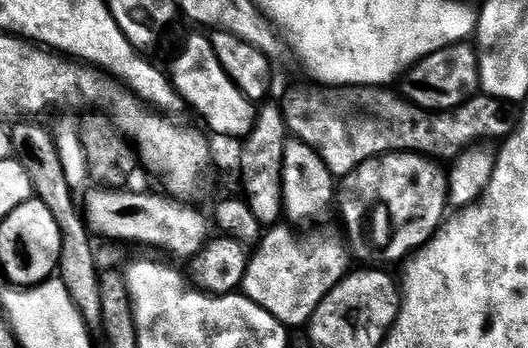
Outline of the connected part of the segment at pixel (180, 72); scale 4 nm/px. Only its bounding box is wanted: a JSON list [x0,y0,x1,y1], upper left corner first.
[170,34,257,141]

